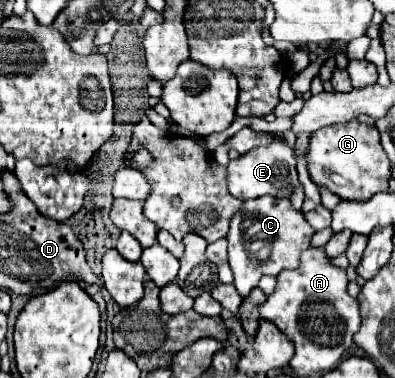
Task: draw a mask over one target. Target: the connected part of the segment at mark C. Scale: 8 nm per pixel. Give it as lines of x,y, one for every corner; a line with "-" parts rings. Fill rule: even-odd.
258,197
244,201
242,209
230,219
228,231
228,261
234,271
234,287
246,297
264,275
278,275
282,269
294,269
300,255
310,247
314,229
306,223
302,211
296,211
290,199

